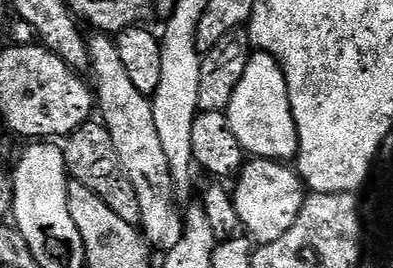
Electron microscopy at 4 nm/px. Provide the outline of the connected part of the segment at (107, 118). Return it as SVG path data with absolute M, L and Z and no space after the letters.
M92 35L87 41L87 53L91 58L90 67L96 72L93 92L97 97L98 111L103 111L101 122L109 130L109 138L113 138L117 158L137 194L137 202L141 202L141 231L156 249L177 246L183 233L183 222L180 213L175 213L175 208L171 205L177 200L175 182L171 177L169 158L165 156L165 146L161 144L161 137L157 132L157 122L153 120L151 100L141 94L137 86L133 86L133 81L121 62L115 40L110 35Z

